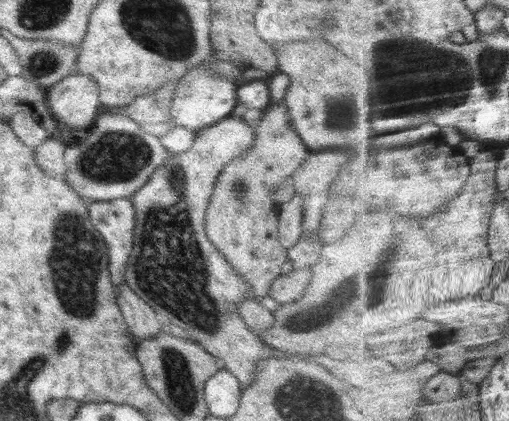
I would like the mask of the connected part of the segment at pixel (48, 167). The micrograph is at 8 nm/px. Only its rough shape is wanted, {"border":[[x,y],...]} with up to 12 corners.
{"border":[[47,138],[32,148],[36,162],[52,178],[65,180],[67,143]]}

